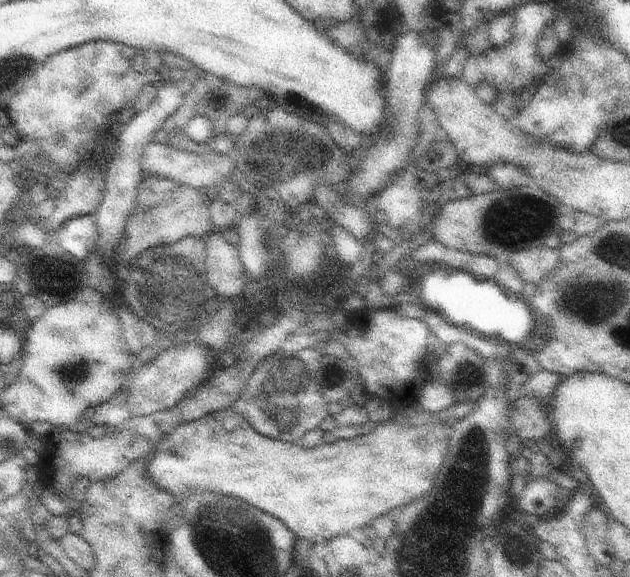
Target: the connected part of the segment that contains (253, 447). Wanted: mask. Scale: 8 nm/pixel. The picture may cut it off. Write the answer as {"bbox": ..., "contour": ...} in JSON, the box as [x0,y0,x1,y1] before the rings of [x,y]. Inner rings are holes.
{"bbox":[146,406,450,546],"contour":[[[232,406],[222,410],[222,412],[214,412],[212,416],[204,416],[202,420],[196,420],[196,422],[190,422],[190,424],[182,424],[178,426],[168,438],[164,438],[160,444],[154,446],[154,452],[156,452],[156,458],[152,454],[152,458],[146,462],[146,476],[148,480],[152,480],[152,484],[156,484],[156,488],[162,488],[166,492],[172,494],[172,498],[176,500],[178,504],[178,498],[180,496],[186,496],[190,490],[194,492],[200,492],[200,490],[210,490],[214,494],[220,494],[220,496],[230,496],[230,498],[238,498],[266,514],[272,514],[274,518],[278,518],[288,530],[292,530],[298,538],[306,538],[310,542],[310,546],[314,544],[328,544],[332,538],[338,538],[338,536],[348,536],[348,534],[366,534],[368,532],[368,524],[374,522],[374,518],[378,516],[386,516],[386,512],[394,510],[394,508],[406,508],[410,502],[414,502],[416,498],[420,498],[422,494],[426,494],[434,482],[434,478],[438,476],[442,464],[444,464],[444,458],[446,458],[446,450],[448,450],[448,444],[450,444],[450,438],[448,438],[448,432],[450,432],[450,424],[444,426],[440,422],[432,422],[432,424],[426,424],[426,426],[420,426],[420,428],[412,428],[412,426],[398,426],[390,420],[386,422],[378,422],[374,424],[376,428],[364,436],[358,436],[358,438],[352,438],[352,440],[336,440],[332,444],[322,444],[322,446],[316,446],[316,448],[302,448],[302,446],[296,446],[296,444],[290,444],[290,442],[282,442],[282,440],[272,440],[268,436],[262,436],[258,434],[250,422],[246,420],[246,416],[242,416],[240,412],[236,412]]]}

